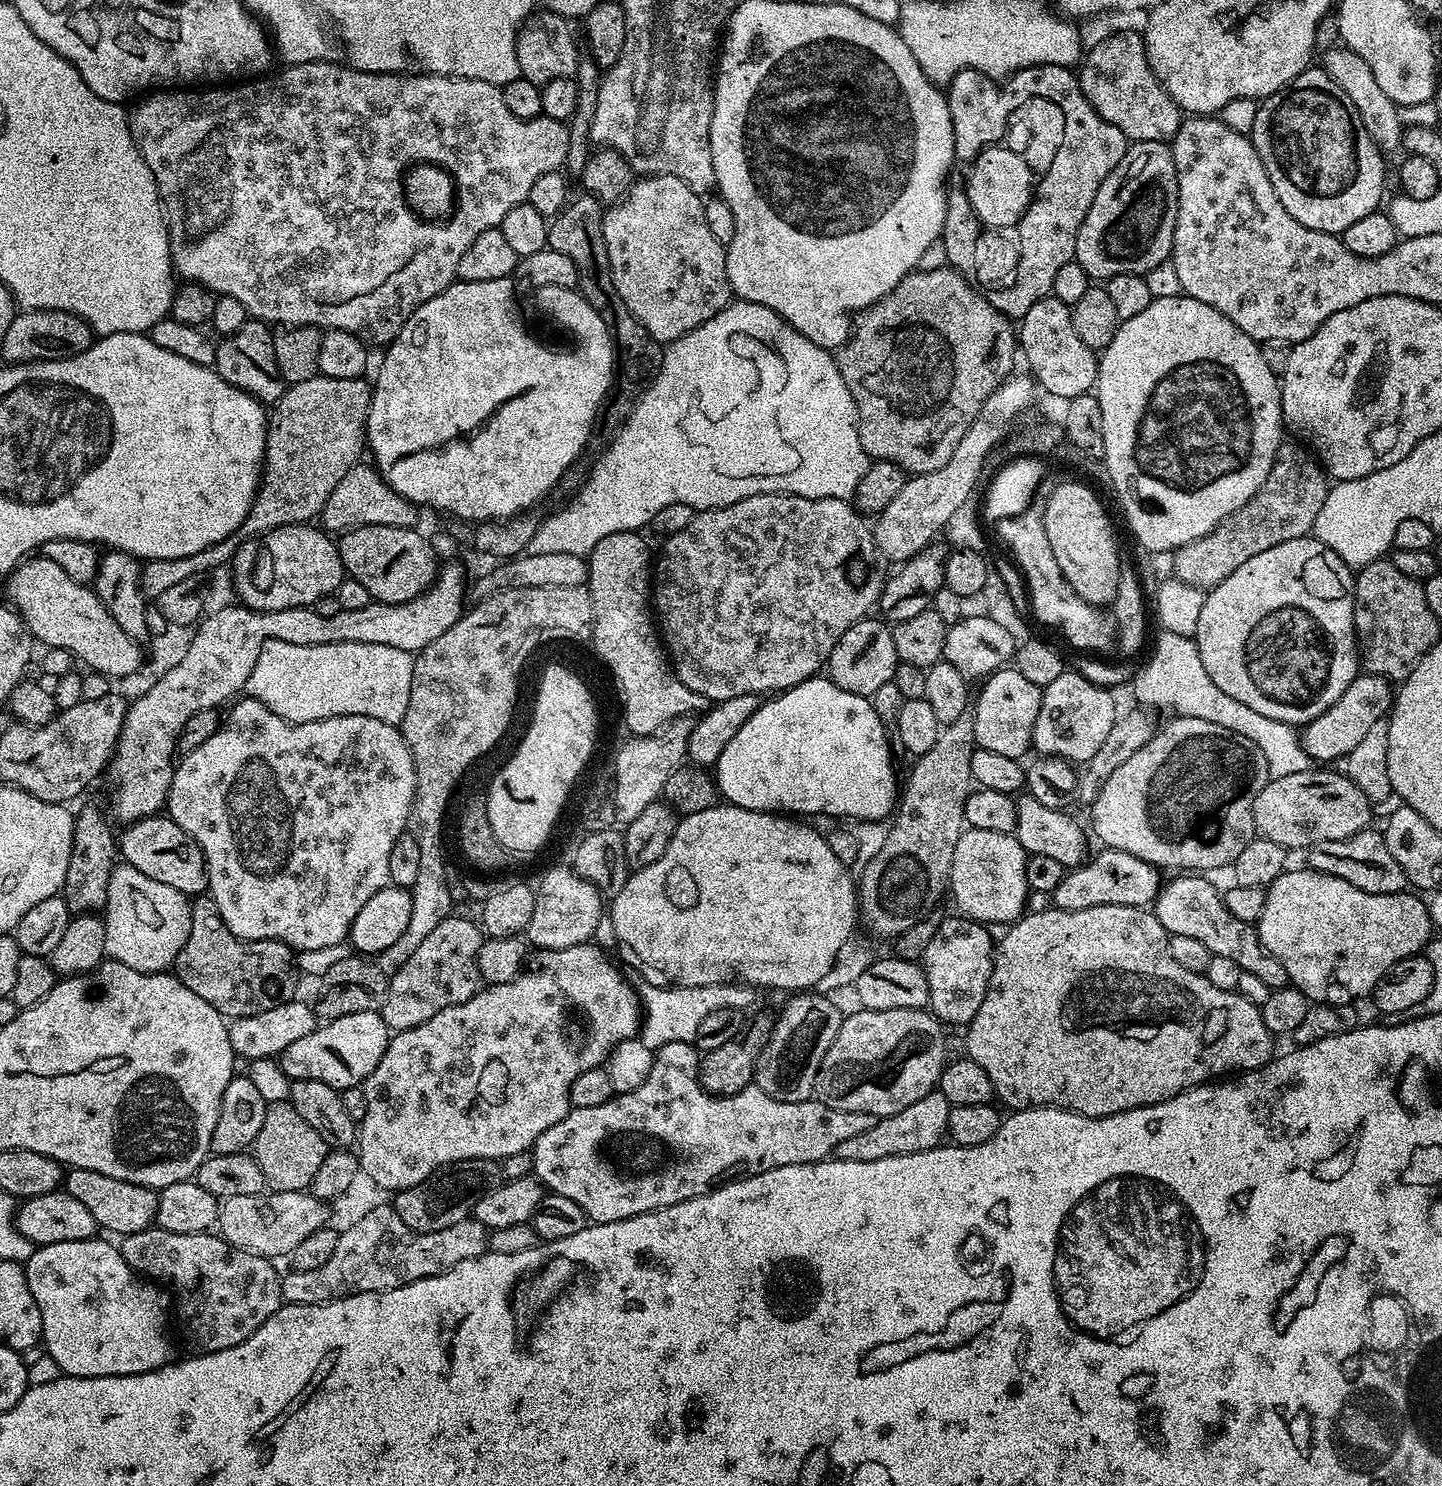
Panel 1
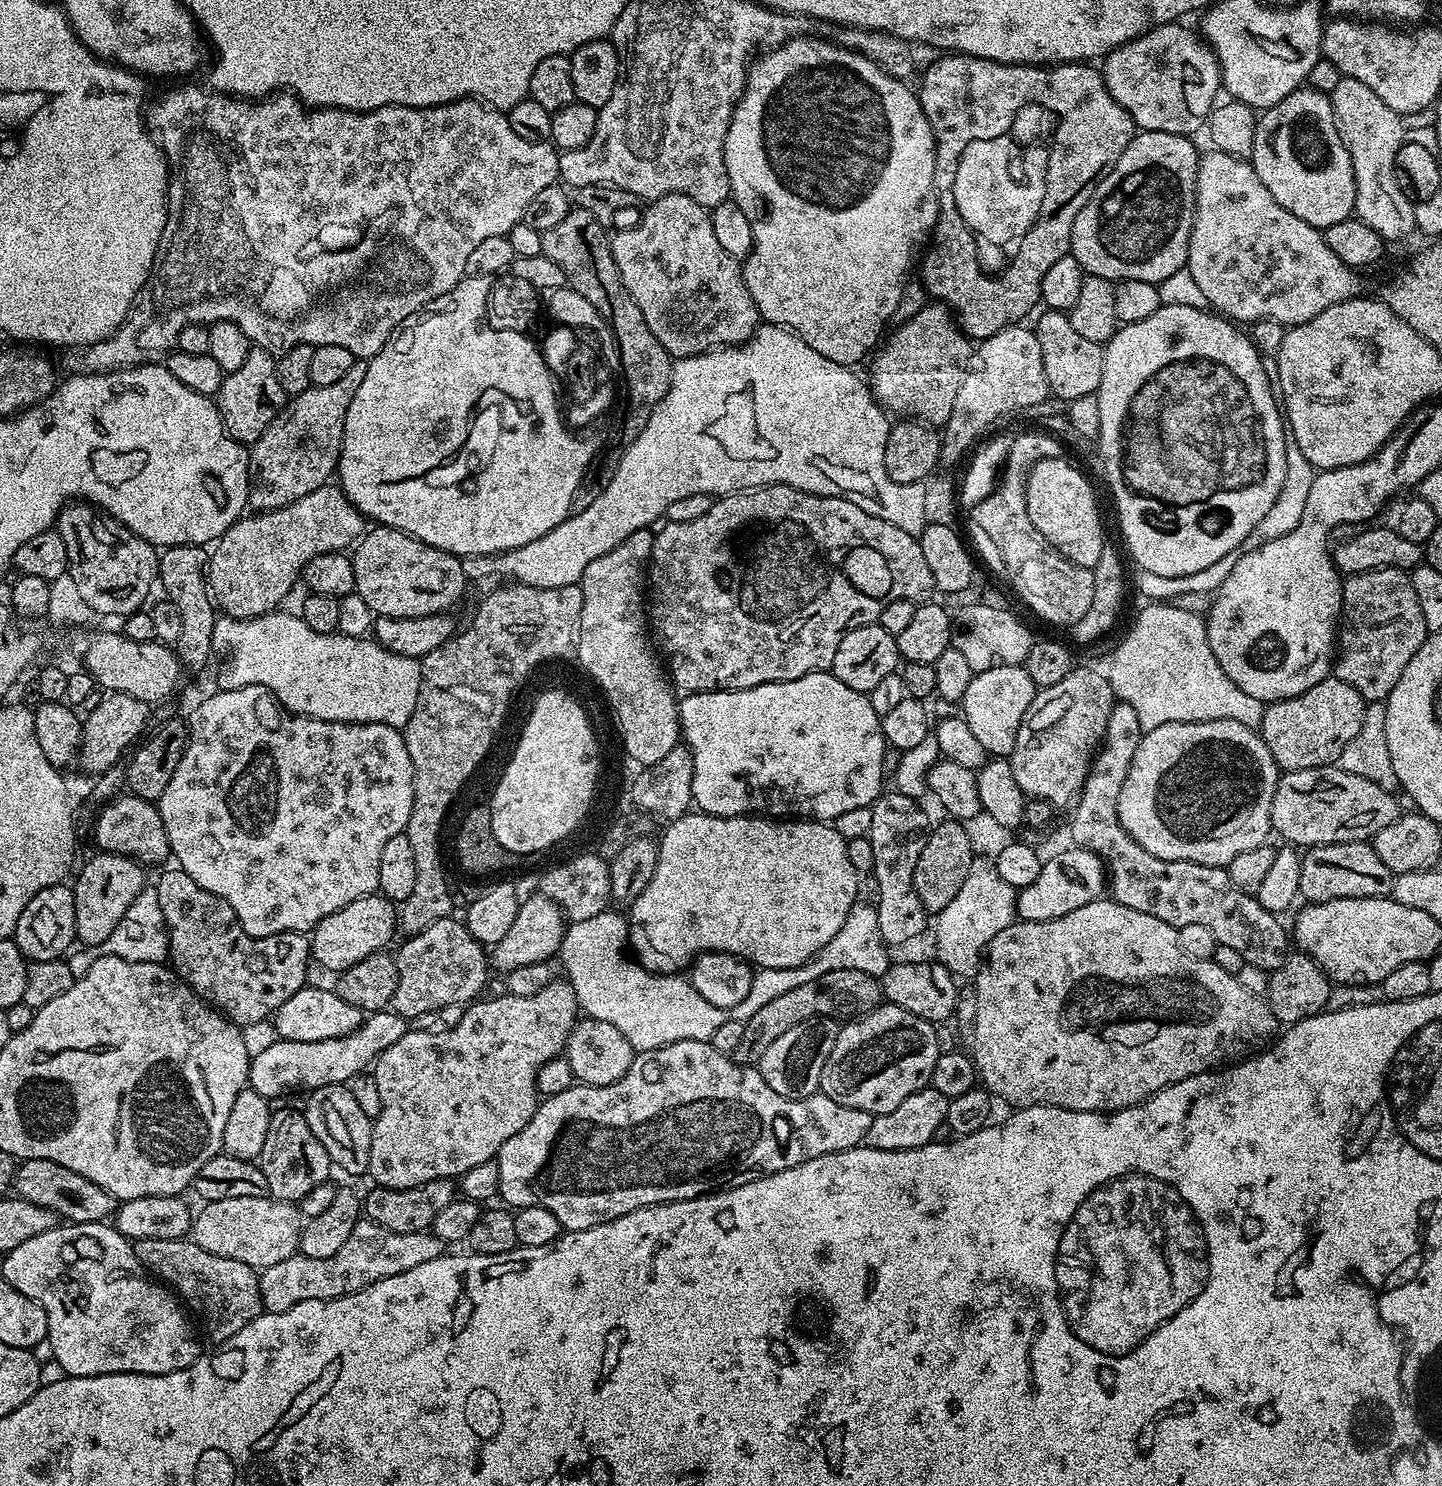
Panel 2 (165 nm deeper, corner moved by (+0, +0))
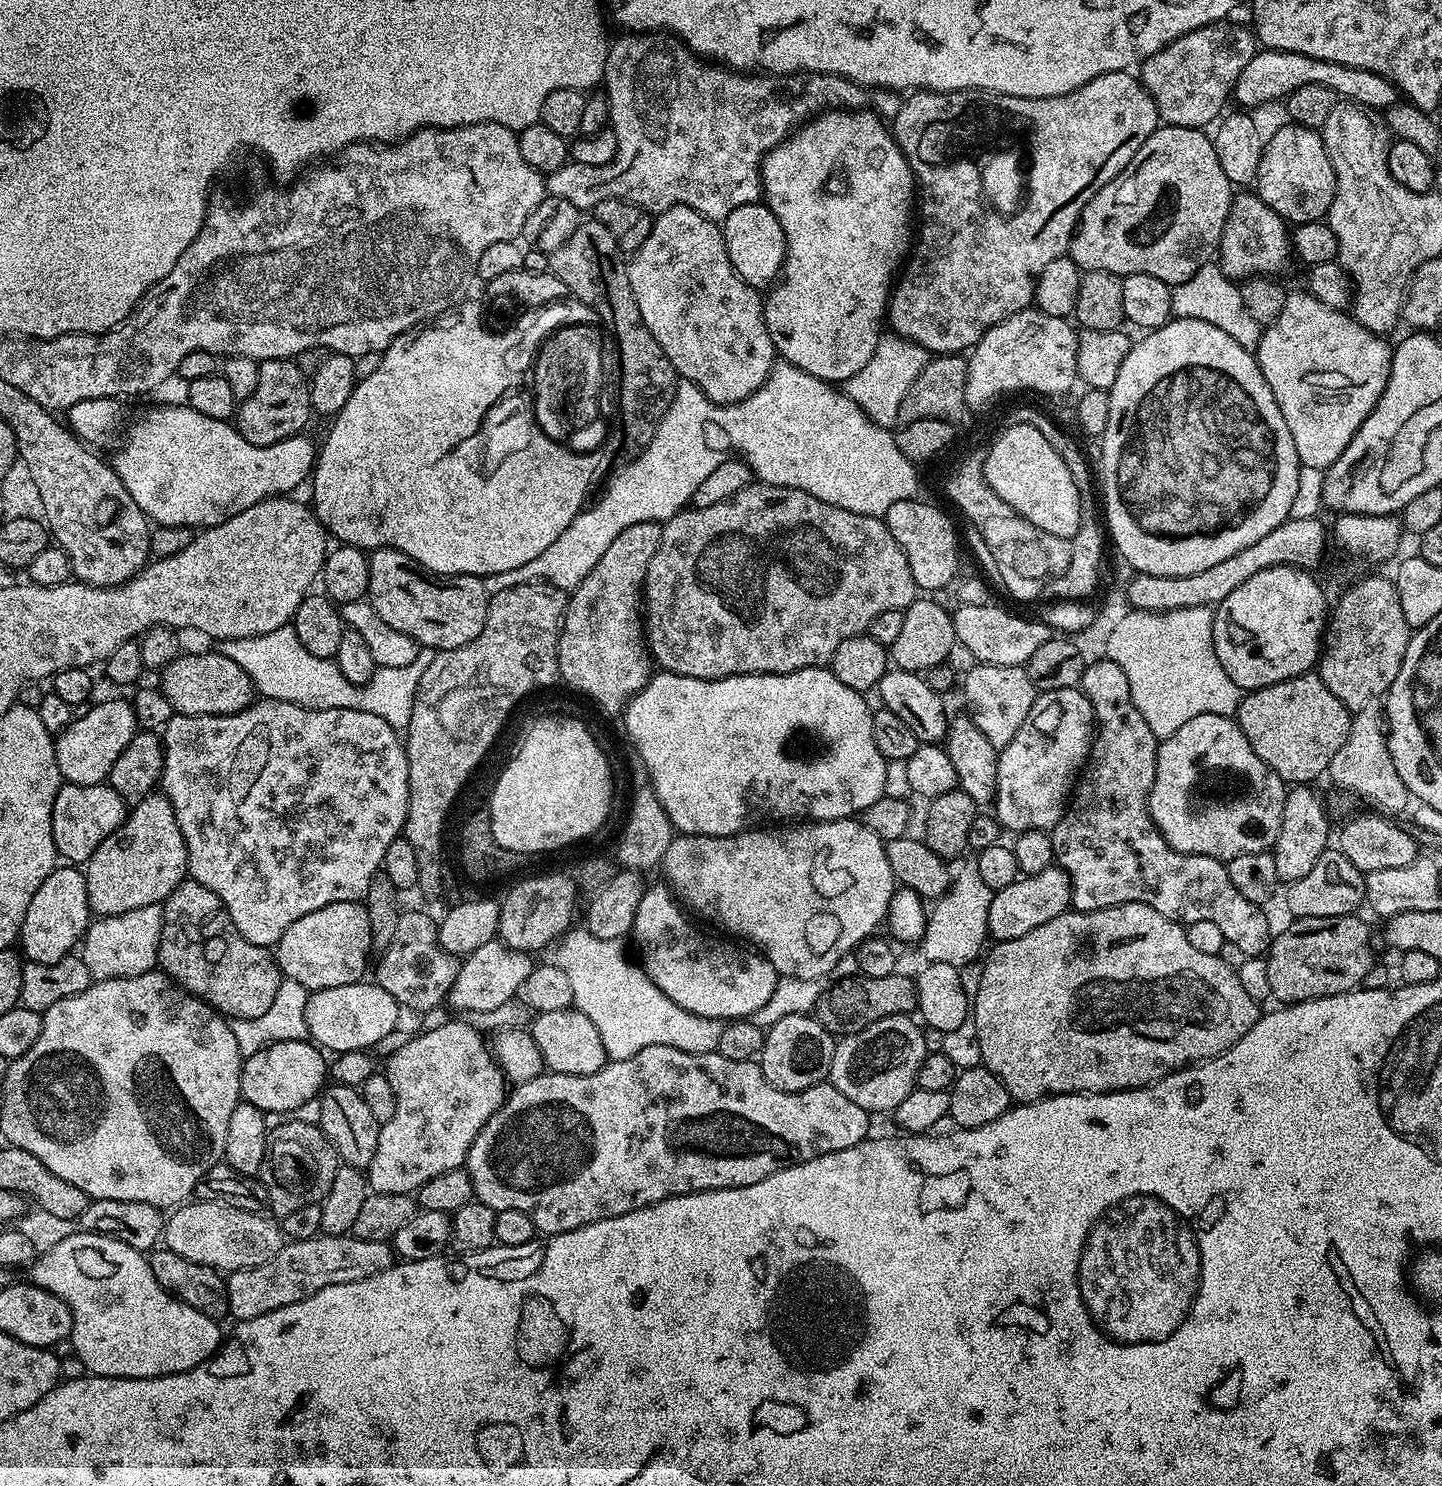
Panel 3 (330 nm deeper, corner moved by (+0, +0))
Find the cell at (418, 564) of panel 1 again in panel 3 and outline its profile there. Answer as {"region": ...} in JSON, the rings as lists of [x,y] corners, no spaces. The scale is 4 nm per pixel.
{"region":[[[377,548],[368,556],[370,582],[366,599],[378,610],[378,614],[386,621],[386,626],[394,630],[402,630],[424,650],[454,650],[458,646],[466,646],[482,634],[484,623],[488,617],[488,601],[490,594],[484,588],[483,579],[479,576],[439,576],[422,567],[414,558],[402,554],[393,548]]]}

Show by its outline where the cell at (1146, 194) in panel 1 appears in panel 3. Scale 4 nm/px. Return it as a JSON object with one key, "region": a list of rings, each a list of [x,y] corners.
{"region":[[[1164,124],[1142,142],[1142,150],[1130,158],[1119,174],[1082,210],[1076,230],[1068,243],[1067,255],[1079,266],[1081,273],[1109,272],[1118,277],[1130,274],[1150,274],[1170,285],[1190,279],[1204,264],[1217,255],[1222,230],[1232,209],[1234,186],[1218,166],[1218,154],[1211,135],[1199,128]]]}

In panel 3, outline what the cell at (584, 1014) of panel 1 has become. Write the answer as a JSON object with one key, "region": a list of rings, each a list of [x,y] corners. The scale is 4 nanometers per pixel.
{"region":[[[456,1019],[460,1020],[448,1020],[445,1024],[440,1024],[437,1028],[432,1028],[429,1032],[424,1032],[421,1036],[416,1036],[413,1040],[406,1041],[401,1048],[393,1050],[392,1057],[388,1060],[386,1075],[390,1086],[394,1086],[394,1098],[398,1098],[398,1110],[394,1114],[394,1118],[390,1118],[390,1122],[380,1125],[378,1150],[374,1150],[374,1158],[370,1162],[368,1169],[366,1169],[368,1186],[372,1192],[381,1192],[382,1194],[415,1194],[423,1184],[430,1182],[430,1178],[434,1178],[438,1174],[446,1174],[446,1170],[454,1170],[461,1167],[467,1161],[470,1146],[474,1142],[474,1138],[478,1138],[482,1126],[486,1126],[486,1122],[490,1122],[492,1115],[504,1105],[506,1095],[504,1071],[498,1067],[496,1059],[492,1057],[492,1050],[486,1043],[486,1036],[484,1040],[483,1034],[474,1025],[467,1024],[464,1021],[467,1019]]]}

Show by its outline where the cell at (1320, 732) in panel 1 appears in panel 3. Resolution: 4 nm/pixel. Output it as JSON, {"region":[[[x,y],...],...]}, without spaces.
{"region":[[[1315,671],[1249,691],[1234,717],[1258,758],[1288,786],[1308,786],[1327,773],[1334,754],[1350,734],[1352,718],[1353,713],[1326,690],[1326,682]]]}

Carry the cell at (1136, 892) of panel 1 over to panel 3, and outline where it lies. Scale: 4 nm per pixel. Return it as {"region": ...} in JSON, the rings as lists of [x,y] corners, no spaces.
{"region":[[[1053,866],[1042,870],[1042,874],[1021,875],[1020,879],[1010,882],[1010,886],[992,893],[988,935],[996,942],[1022,938],[1022,934],[1034,930],[1034,926],[1042,926],[1042,922],[1050,922],[1050,918],[1058,918],[1058,914],[1071,908],[1072,880],[1063,868]]]}

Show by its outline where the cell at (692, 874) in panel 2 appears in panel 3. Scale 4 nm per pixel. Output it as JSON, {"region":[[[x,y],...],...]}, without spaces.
{"region":[[[849,818],[847,820],[800,822],[797,824],[800,824],[797,828],[788,828],[792,826],[760,826],[755,830],[739,832],[733,836],[677,835],[670,842],[662,861],[665,876],[663,879],[672,889],[673,896],[680,901],[689,913],[695,914],[697,912],[698,915],[705,916],[706,919],[713,920],[716,924],[721,924],[726,931],[733,932],[733,934],[728,933],[733,937],[741,936],[741,938],[736,938],[741,941],[749,940],[749,942],[744,942],[759,949],[780,976],[798,978],[801,982],[820,979],[823,981],[828,972],[843,956],[849,955],[867,936],[873,935],[879,929],[876,928],[879,924],[881,927],[885,923],[891,896],[896,892],[898,883],[896,876],[892,873],[890,858],[884,849],[885,841],[880,840],[878,834],[874,834],[874,830],[867,828],[859,819]]]}

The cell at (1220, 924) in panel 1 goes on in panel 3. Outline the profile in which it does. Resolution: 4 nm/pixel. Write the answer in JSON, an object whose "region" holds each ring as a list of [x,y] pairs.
{"region":[[[1107,658],[1085,664],[1078,687],[1086,694],[1092,707],[1092,750],[1071,797],[1071,807],[1050,832],[1055,863],[1072,880],[1072,908],[1078,912],[1093,912],[1119,904],[1145,904],[1158,910],[1162,918],[1170,918],[1185,926],[1190,922],[1214,922],[1221,928],[1225,941],[1239,946],[1242,954],[1263,957],[1274,935],[1265,909],[1254,902],[1246,902],[1246,898],[1238,894],[1234,882],[1230,882],[1225,861],[1176,852],[1171,848],[1148,813],[1148,795],[1154,786],[1158,741],[1150,726],[1146,726],[1146,718],[1142,718],[1132,705],[1130,682],[1126,682],[1122,666]]]}

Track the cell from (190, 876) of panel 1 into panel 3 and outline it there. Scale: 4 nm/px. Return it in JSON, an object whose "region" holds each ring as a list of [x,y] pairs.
{"region":[[[107,782],[94,786],[61,783],[52,807],[52,833],[57,857],[76,866],[83,865],[103,840],[124,825],[125,815],[123,798]]]}

